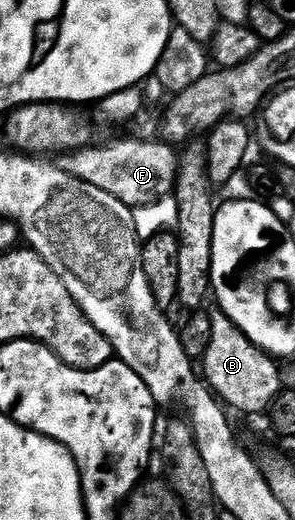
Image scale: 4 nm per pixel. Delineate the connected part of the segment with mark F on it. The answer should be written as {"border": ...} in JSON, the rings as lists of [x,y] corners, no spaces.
{"border":[[[121,140],[117,144],[105,148],[88,147],[80,150],[65,162],[67,171],[77,178],[97,186],[97,190],[105,190],[105,194],[113,194],[125,206],[133,210],[147,208],[158,200],[172,195],[175,190],[175,180],[179,174],[180,153],[174,152],[172,145],[150,144],[147,140]]]}

